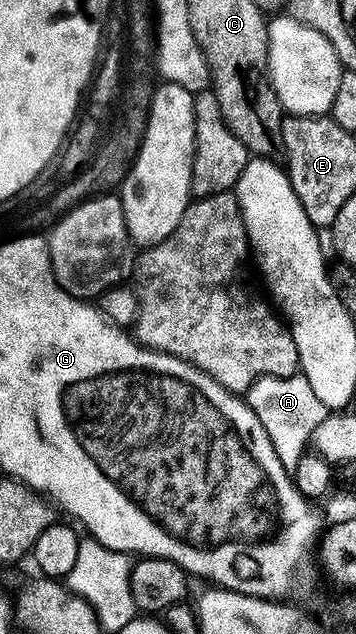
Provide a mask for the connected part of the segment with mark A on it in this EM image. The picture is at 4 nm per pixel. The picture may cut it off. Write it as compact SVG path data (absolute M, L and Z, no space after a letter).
M300 372L292 376L260 376L245 392L244 399L262 424L279 461L291 474L305 453L313 430L327 416L325 404L320 402L309 380Z

